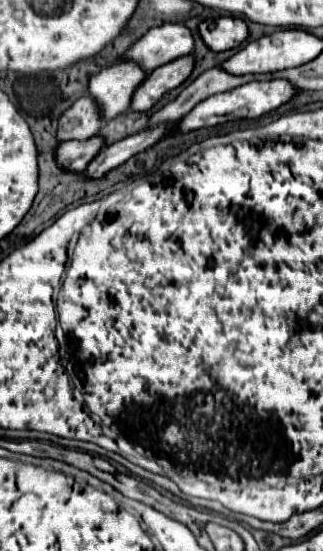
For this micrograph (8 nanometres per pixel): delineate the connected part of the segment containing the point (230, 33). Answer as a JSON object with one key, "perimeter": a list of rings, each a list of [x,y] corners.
{"perimeter":[[[217,17],[203,21],[199,25],[199,33],[209,49],[229,51],[247,41],[249,27],[243,19],[237,17]]]}

